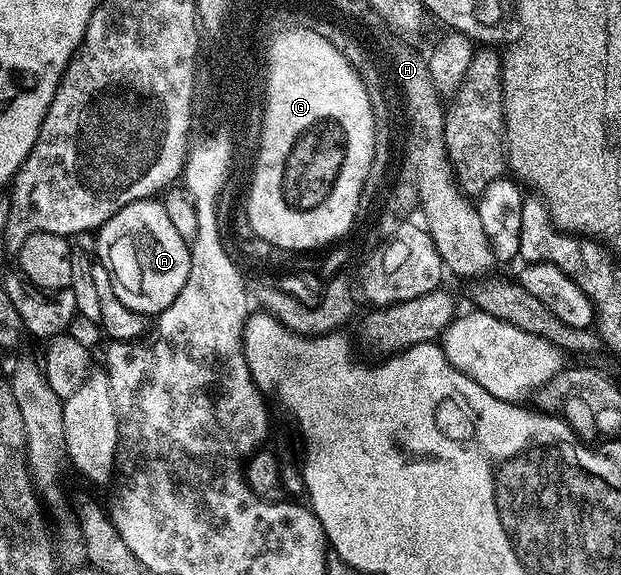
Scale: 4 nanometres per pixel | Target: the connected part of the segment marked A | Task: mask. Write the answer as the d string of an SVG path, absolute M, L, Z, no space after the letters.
M151 197L124 205L98 228L96 238L97 262L102 263L110 274L116 297L120 297L128 309L147 317L157 317L176 301L180 289L184 289L184 281L188 281L190 244L176 233L165 202Z

